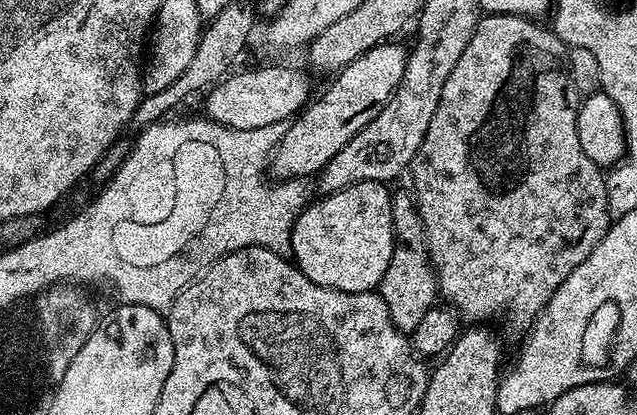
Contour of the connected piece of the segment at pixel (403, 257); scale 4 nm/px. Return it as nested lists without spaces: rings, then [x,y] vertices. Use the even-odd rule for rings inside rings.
[[[395,190],[390,204],[394,226],[392,261],[388,261],[388,269],[384,269],[384,277],[376,291],[388,307],[388,317],[392,325],[396,325],[400,332],[409,333],[416,329],[416,325],[420,325],[424,313],[428,313],[428,309],[435,306],[439,298],[438,279],[434,276],[430,249],[426,246],[426,232],[422,230],[422,218],[413,194],[409,190]]]

